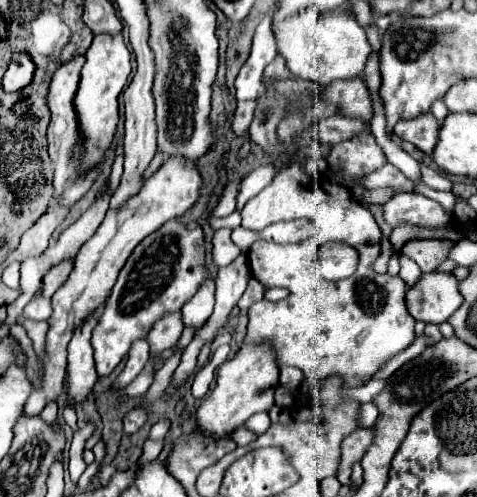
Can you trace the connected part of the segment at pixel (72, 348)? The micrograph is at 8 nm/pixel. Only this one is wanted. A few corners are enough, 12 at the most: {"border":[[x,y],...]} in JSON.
{"border":[[103,306],[69,342],[69,402],[77,404],[97,380],[91,332]]}

